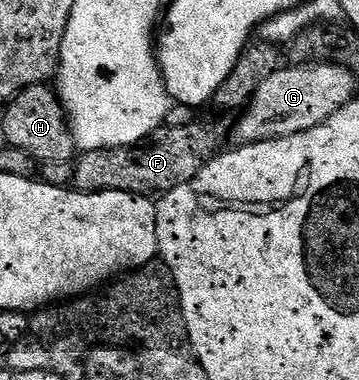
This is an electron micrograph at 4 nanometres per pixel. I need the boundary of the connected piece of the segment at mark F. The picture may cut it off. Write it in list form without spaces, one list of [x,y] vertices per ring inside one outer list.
[[[222,118],[216,119],[215,122],[170,125],[163,124],[159,130],[131,146],[85,151],[73,167],[75,168],[73,185],[84,194],[103,194],[115,190],[135,194],[137,198],[153,199],[154,194],[169,196],[172,188],[188,184],[188,180],[195,178],[212,159],[223,153],[227,145],[226,137],[229,134],[231,137],[232,134],[231,123],[229,126]]]

